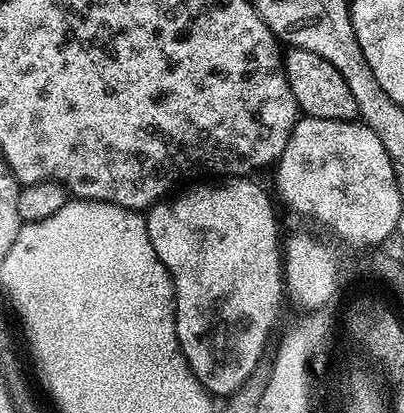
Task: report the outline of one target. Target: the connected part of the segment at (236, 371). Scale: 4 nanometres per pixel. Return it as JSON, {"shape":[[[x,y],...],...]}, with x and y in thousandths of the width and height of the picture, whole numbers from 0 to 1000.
{"shape":[[[616,426],[507,436],[517,441],[379,492],[359,518],[364,571],[374,571],[394,630],[428,673],[433,804],[448,850],[478,913],[527,959],[577,954],[644,879],[656,818],[700,717],[700,605],[691,591],[686,598],[686,518],[663,465],[626,436]]]}

